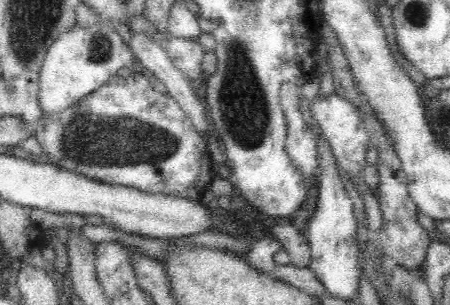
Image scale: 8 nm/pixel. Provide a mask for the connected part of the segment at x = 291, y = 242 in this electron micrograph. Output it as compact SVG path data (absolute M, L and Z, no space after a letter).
M292 222L277 224L270 229L274 235L282 242L284 251L289 254L289 263L298 269L309 267L312 259L310 244L305 232L298 230Z

